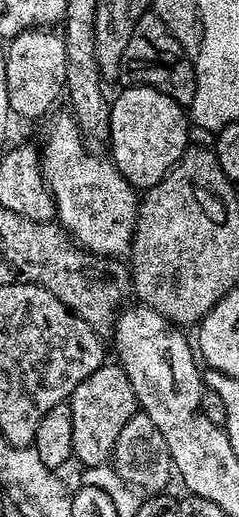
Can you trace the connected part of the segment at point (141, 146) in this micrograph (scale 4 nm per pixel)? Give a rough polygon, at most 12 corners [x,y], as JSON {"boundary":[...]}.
{"boundary":[[148,85],[111,101],[109,156],[161,183],[189,148],[184,106]]}

